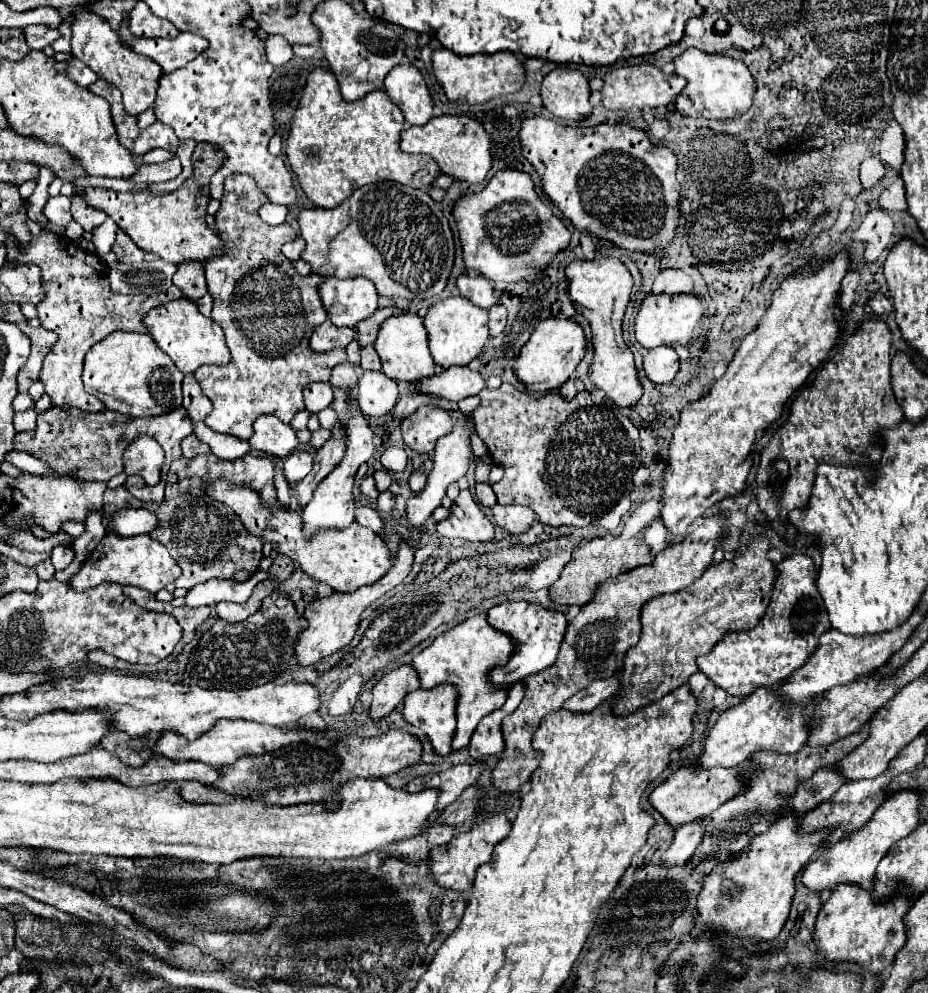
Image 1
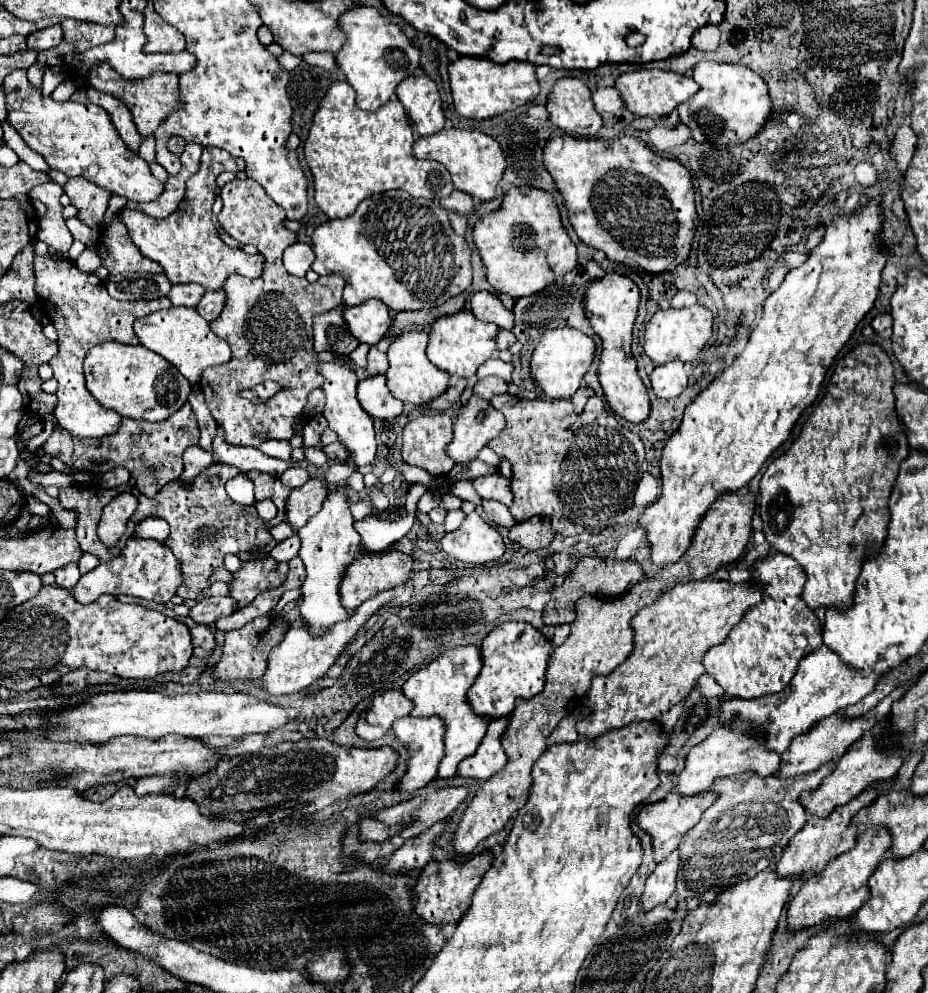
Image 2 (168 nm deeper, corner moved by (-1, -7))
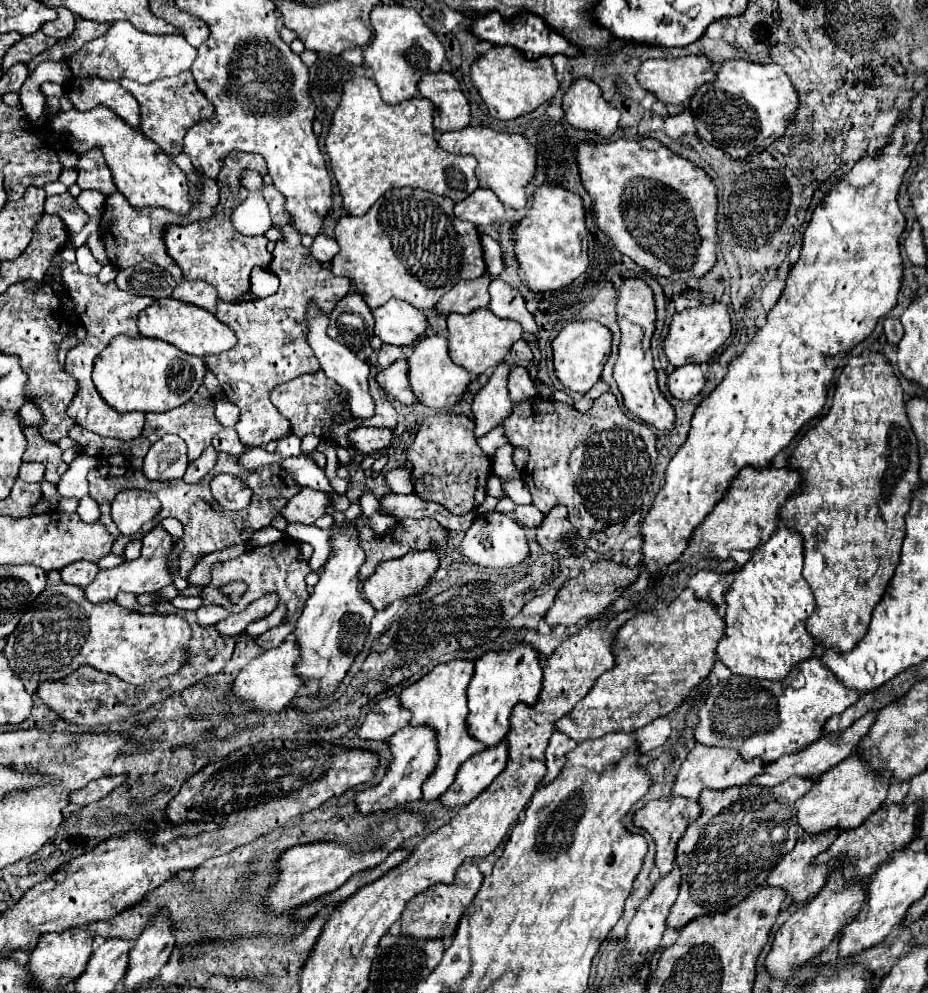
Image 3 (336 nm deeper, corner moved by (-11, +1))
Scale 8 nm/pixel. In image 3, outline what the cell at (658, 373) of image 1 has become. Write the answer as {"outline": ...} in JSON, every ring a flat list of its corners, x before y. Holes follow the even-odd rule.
{"outline":[[686,363,668,375,668,389,676,399,692,399,702,391,704,383,706,379,698,363]]}

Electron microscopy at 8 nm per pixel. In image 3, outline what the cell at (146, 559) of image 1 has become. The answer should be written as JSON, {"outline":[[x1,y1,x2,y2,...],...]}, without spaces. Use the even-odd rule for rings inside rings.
{"outline":[[160,525,154,527,150,533,144,535,144,539,142,539,142,553,140,553,138,559,134,559,134,561,126,559,126,561,122,561,122,565,118,565,114,569,98,571,96,579,84,589,88,601,92,601,92,603,108,601,108,599,114,599,120,591,128,591,128,593,134,593,134,595,154,593,154,591,160,591,166,585,172,585,174,581,172,581,172,573,170,573,170,567,168,567,172,549,174,549,172,535,166,533]]}

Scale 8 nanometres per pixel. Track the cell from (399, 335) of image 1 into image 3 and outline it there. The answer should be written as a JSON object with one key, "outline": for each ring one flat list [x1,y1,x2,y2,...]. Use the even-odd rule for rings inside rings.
{"outline":[[424,335,422,339,418,339,412,355,408,357,408,381,410,381,412,393,418,397,422,405,432,407,432,409,446,409,460,401,472,377,450,359,448,343,444,337]]}

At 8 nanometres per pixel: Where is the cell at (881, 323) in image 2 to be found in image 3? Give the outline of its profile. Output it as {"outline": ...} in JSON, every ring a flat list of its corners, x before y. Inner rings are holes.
{"outline":[[886,317,884,319,884,335,886,335,890,345,896,345,900,341,902,333,904,331,902,331,902,323,900,323,898,317]]}

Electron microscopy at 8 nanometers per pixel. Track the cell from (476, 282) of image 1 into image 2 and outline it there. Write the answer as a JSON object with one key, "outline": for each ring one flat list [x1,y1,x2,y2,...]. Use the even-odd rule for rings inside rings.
{"outline":[[488,291,472,293,470,295,470,309,472,309,472,313,478,319,492,321,500,329,512,331,512,327,514,327,514,315,512,315,512,311,508,311,494,293,488,293]]}

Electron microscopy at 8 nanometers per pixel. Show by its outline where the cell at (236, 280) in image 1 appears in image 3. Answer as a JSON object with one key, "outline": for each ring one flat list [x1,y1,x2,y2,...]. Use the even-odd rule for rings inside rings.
{"outline":[[262,183,260,193,268,201,274,227,282,231,282,239,276,241,274,259,268,269,280,279,280,289,272,297,258,301,246,301,240,305,220,303,216,317,236,331,238,345,228,353,206,357,206,365,218,377,224,395,240,407,236,433,248,447,264,447,268,441,292,433,290,421,270,403,268,393,276,385,292,381,302,373,318,371,318,361,308,345,308,303,316,301,324,313,330,313,336,307,336,301,350,291,350,281,346,277,336,277,330,269,324,269,310,257,310,251,300,241,300,231,292,225,292,217,284,209,282,193,266,183]]}

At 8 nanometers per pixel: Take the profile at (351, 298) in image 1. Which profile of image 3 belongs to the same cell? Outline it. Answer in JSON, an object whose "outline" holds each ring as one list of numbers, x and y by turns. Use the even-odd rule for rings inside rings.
{"outline":[[392,299,386,305,380,305,372,311,372,315,376,323,374,335,388,345,404,347,420,337,428,327,424,313,400,299]]}

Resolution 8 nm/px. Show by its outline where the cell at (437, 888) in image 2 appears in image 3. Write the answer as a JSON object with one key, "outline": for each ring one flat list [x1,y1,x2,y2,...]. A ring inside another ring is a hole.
{"outline":[[464,863,460,865,460,869,456,871,456,879,452,885,432,885,430,889,418,893,404,909,402,913,402,933,418,937,418,939,436,939,436,937,446,937,446,935,454,935,460,917,464,915,466,907,472,903,472,899,476,897,476,893,480,891,484,875,480,873,478,865,474,863]]}

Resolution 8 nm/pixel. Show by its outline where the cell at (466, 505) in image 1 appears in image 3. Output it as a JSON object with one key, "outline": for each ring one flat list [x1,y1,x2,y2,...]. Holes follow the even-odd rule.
{"outline":[[498,511,478,515,474,519,472,527,464,533,458,549,472,563,492,567,492,569,516,567,528,557,528,541,526,541,526,535,524,535,524,527,520,523,516,523,512,517,498,513]]}

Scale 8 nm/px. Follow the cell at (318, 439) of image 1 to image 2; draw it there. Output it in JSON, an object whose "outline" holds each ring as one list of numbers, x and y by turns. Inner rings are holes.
{"outline":[[340,441,326,445,326,447,324,447,324,453,326,453,332,461,340,461,340,463,344,463,344,461,350,457,350,453,346,453,346,447,344,447]]}

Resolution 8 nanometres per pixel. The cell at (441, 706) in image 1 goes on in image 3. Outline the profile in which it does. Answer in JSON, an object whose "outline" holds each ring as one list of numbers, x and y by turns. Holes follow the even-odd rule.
{"outline":[[406,725,400,731,396,731,390,737,390,747,394,753,394,759,390,763,390,771,372,789,360,791,354,801,360,809,360,813,372,813,372,811,386,811,394,809,396,805,404,801,414,801,422,797,422,783,426,781,428,775,434,773,436,763,438,763,438,745,436,745,436,733,428,725]]}

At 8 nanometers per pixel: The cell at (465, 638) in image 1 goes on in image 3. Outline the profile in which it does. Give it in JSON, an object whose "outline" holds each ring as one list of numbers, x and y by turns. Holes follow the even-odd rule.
{"outline":[[452,659,448,663,436,665,428,675,424,675,422,679,418,679,416,683,412,683,410,687,406,687,400,693,400,701,404,703,404,707,408,707,412,711,412,725,428,725,432,729,436,729,436,739,438,739,438,751,440,751,440,759,436,765,436,771,426,779,426,783,422,785,422,799,432,801,438,799,454,781,460,765,486,749,486,745,482,745,482,741,476,741,470,733,468,733,468,705,466,705,466,687,468,681,472,679,474,673,474,661,472,659]]}

